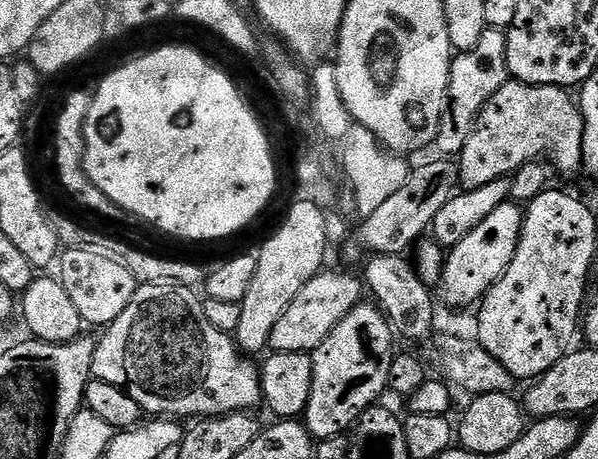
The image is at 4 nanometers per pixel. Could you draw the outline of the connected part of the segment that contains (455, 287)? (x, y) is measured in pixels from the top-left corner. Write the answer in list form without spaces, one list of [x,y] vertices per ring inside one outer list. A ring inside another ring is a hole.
[[[507,202],[496,206],[464,242],[460,242],[455,248],[445,253],[442,266],[442,278],[440,289],[442,296],[458,308],[461,304],[477,305],[487,290],[508,270],[512,258],[516,254],[518,239],[522,233],[523,209],[517,203]]]

